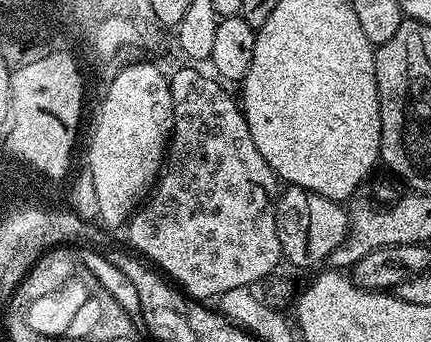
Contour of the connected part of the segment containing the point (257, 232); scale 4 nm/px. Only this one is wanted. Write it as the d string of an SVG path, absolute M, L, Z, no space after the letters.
M185 66L189 67L181 67L171 75L173 130L163 170L151 194L130 216L127 230L129 243L134 247L130 248L168 276L188 298L213 301L228 290L252 288L283 260L275 199L269 196L269 191L278 190L279 180L263 161L263 153L255 149L255 141L251 141L242 104L238 100L236 103L212 74L204 75L193 68L196 66Z

